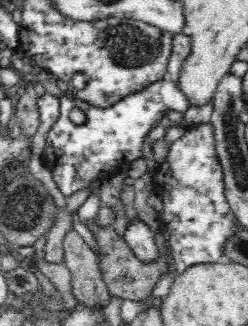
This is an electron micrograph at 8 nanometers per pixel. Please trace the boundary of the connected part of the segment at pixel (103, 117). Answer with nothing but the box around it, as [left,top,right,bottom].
[43,79,190,196]

